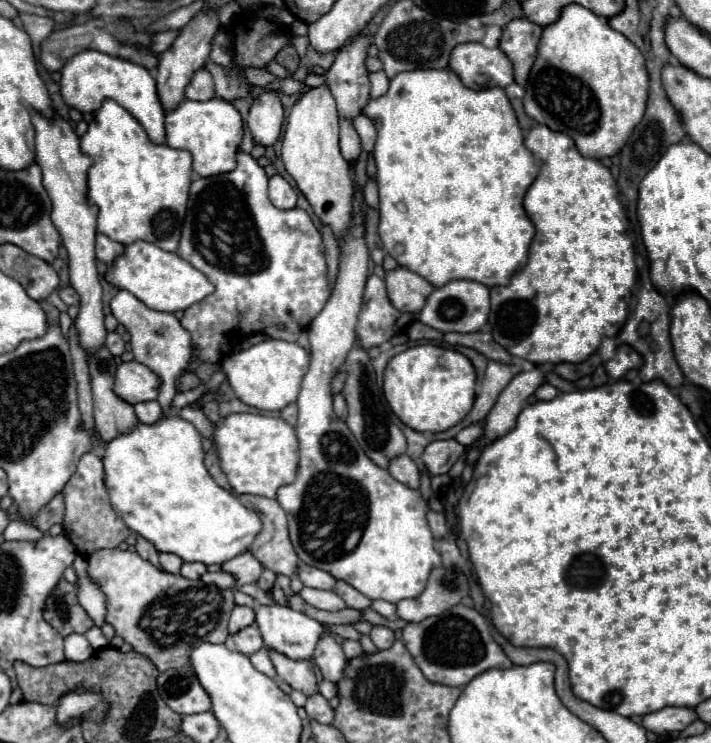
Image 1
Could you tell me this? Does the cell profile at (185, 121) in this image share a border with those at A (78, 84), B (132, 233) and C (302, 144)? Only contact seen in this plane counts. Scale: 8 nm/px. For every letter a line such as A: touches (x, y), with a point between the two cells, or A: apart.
A: touches (164, 127)
B: touches (188, 153)
C: apart

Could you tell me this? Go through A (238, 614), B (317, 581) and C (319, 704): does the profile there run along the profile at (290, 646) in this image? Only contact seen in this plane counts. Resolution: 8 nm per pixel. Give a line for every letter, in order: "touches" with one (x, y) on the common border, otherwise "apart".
A: touches (254, 614)
B: apart
C: apart

